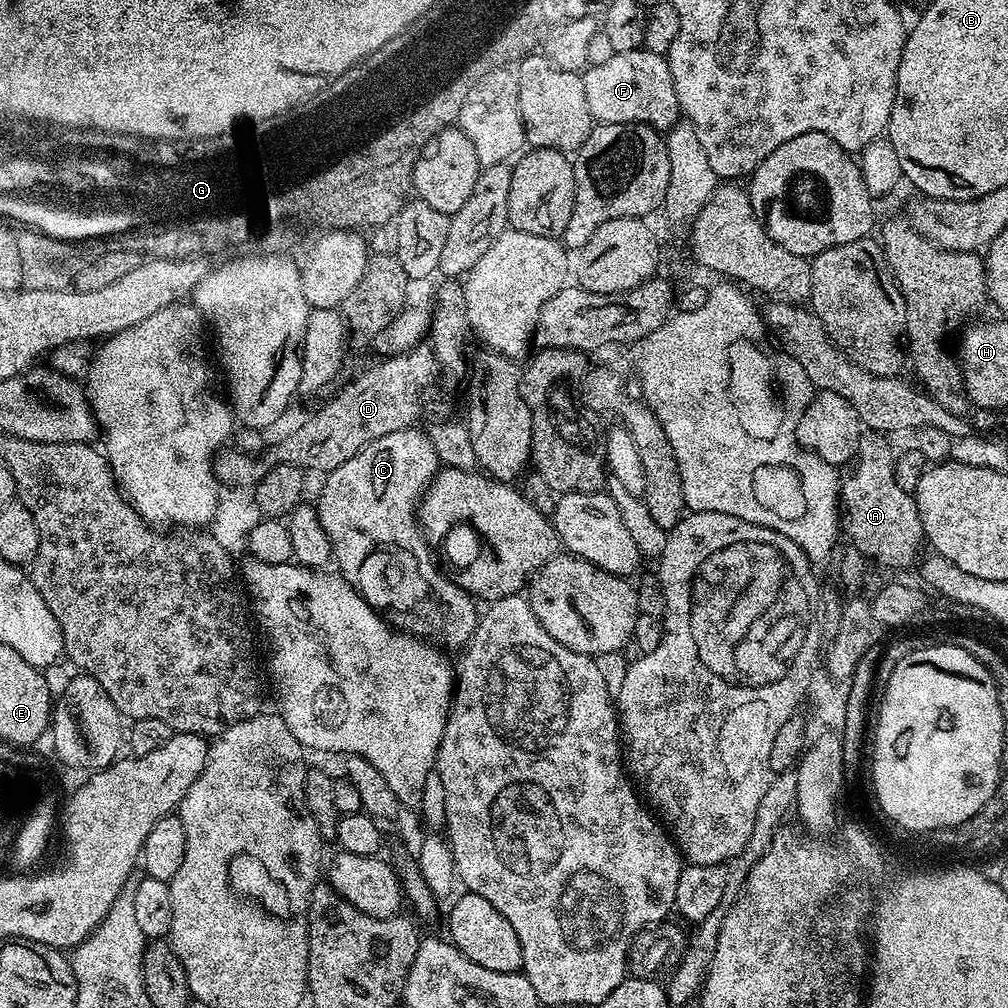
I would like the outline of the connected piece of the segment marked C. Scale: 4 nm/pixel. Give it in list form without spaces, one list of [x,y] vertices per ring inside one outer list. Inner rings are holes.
[[[413,426],[406,430],[394,430],[394,434],[386,434],[386,438],[370,442],[370,446],[358,450],[350,462],[342,462],[342,466],[323,477],[324,489],[315,506],[322,526],[332,540],[333,549],[344,548],[340,540],[344,540],[344,532],[348,532],[352,524],[364,524],[364,536],[372,532],[372,540],[400,540],[400,544],[412,544],[412,540],[416,540],[422,531],[418,523],[418,501],[442,467],[434,442],[430,442],[427,431],[420,429],[419,432],[418,429]]]

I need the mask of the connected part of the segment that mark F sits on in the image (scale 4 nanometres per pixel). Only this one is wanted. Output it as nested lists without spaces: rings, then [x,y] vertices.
[[[643,46],[629,52],[613,52],[606,62],[589,64],[582,75],[586,86],[586,106],[590,106],[593,121],[601,124],[649,124],[654,129],[667,130],[681,119],[678,94],[674,90],[674,78],[667,59],[646,51]]]

